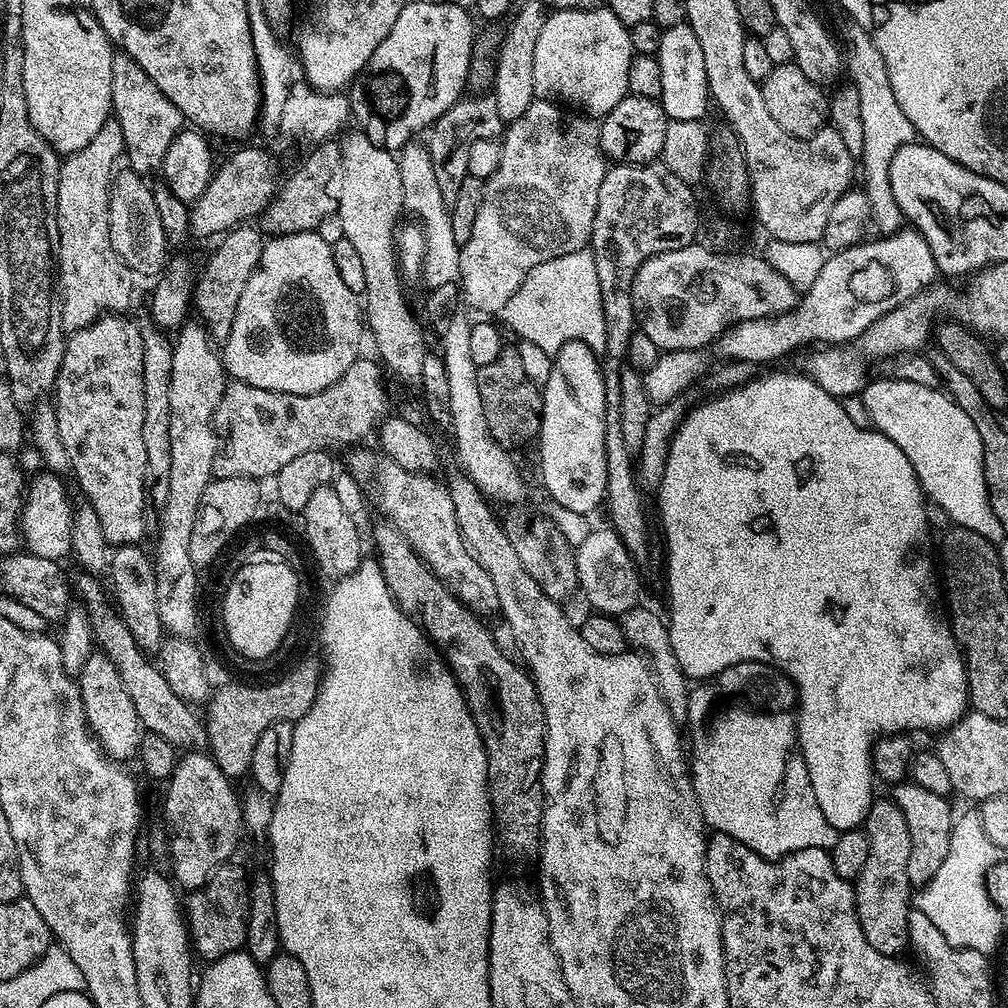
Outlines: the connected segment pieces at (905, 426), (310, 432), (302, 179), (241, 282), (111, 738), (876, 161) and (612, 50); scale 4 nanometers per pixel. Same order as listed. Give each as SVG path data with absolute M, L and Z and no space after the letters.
M895 378L874 381L871 379L865 383L862 389L862 403L871 427L886 438L890 438L890 442L894 442L894 446L898 446L898 450L906 454L925 497L931 503L933 500L952 519L951 523L955 527L974 530L974 534L982 534L982 538L993 542L1005 539L1006 533L1002 530L1002 522L998 522L988 497L982 438L974 422L970 422L970 414L966 414L962 406L955 404L951 396L945 394L939 387L909 384Z
M357 358L350 370L346 370L338 382L326 386L326 390L305 396L258 390L258 386L229 379L224 386L222 402L216 407L214 427L218 433L218 447L212 463L213 473L219 478L272 478L286 462L312 448L332 450L335 444L359 445L363 441L360 439L377 427L378 418L389 411L388 396L380 381L381 365L375 359L364 359Z
M331 139L317 143L313 148L316 149L301 162L300 169L288 181L283 181L282 187L258 217L259 227L269 237L317 231L322 220L337 211L334 177L340 170L341 145Z
M237 226L227 233L196 277L194 312L200 315L197 316L199 323L208 329L208 335L216 342L223 342L230 334L230 326L234 326L234 314L238 310L238 298L242 298L246 282L250 282L250 274L254 274L262 258L265 237L259 227L248 227L252 226Z
M94 650L90 658L86 658L86 666L78 673L80 697L86 714L88 729L92 731L105 752L113 760L128 762L137 755L142 735L142 725L138 718L138 710L134 710L134 701L126 694L126 686L122 686L122 678L118 675L118 666L110 662L105 652Z
M852 26L849 27L848 32L848 48L846 44L846 64L848 60L848 76L852 79L852 84L856 87L856 108L860 111L860 152L858 148L858 160L864 163L864 184L862 184L863 191L868 194L868 202L870 205L870 212L877 221L884 217L884 168L890 168L890 162L894 162L894 154L898 154L900 149L911 145L917 139L914 126L910 126L910 118L906 118L906 114L902 114L902 106L898 106L898 98L894 98L894 89L890 86L890 74L886 74L886 62L882 62L882 54L878 54L878 46L874 46L874 42L870 42L870 38L861 28Z
M606 6L598 8L562 8L553 11L545 19L542 30L538 34L538 40L534 42L534 90L536 91L536 96L542 100L551 100L559 102L564 106L571 106L573 109L579 110L581 113L593 118L603 118L608 115L610 110L614 110L614 106L618 106L618 102L622 102L624 97L629 95L628 75L630 74L630 62L633 55L632 33L629 25L623 24Z

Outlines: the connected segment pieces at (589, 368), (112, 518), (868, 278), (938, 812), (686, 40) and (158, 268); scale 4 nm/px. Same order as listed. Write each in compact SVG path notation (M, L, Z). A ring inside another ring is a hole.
M566 342L557 350L555 356L551 357L550 364L552 369L548 372L548 381L542 384L542 395L544 405L540 411L540 431L538 441L540 440L540 476L544 479L544 488L548 491L548 500L558 506L566 506L566 510L592 514L596 507L598 509L605 503L605 491L607 488L607 458L606 448L604 446L604 419L606 418L606 394L604 393L603 374L601 372L601 361L597 355L590 351L582 342Z
M105 314L95 320L90 326L75 329L67 337L64 346L64 357L58 370L56 387L54 389L54 407L58 418L58 434L62 434L62 446L68 455L71 475L76 475L76 484L81 488L83 499L94 506L94 514L98 514L98 522L102 524L102 534L109 545L140 544L144 536L144 504L146 493L144 490L144 475L146 474L146 445L142 443L142 410L144 409L144 395L142 394L142 346L144 333L129 317L124 314Z
M908 226L908 240L897 232L882 240L865 239L825 259L818 278L799 297L791 312L757 320L738 320L724 329L715 341L717 348L729 361L744 361L753 366L764 364L774 356L784 356L803 344L817 340L820 346L844 346L855 341L876 319L887 312L885 305L895 307L919 295L935 276L936 260L929 243L921 233Z
M901 782L891 789L890 798L902 810L906 818L906 830L910 830L910 858L908 859L908 878L913 885L923 886L932 879L933 874L942 866L948 853L948 843L952 837L954 815L948 796L930 794L922 786L911 782Z
M688 23L675 24L663 29L660 34L660 44L656 47L656 61L660 63L662 72L662 94L660 95L660 106L669 120L698 120L703 121L704 115L710 108L710 93L706 82L706 62L702 62L702 46L698 46L698 38Z
M131 170L117 171L112 178L112 193L108 199L110 222L110 246L126 262L133 273L155 278L164 271L169 259L169 242L162 230L162 218L158 218L158 206L154 206L154 194L149 181L141 173ZM165 248L165 249L164 249Z

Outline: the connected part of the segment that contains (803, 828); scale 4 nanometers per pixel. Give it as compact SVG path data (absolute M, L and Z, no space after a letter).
M696 686L689 691L686 717L688 732L692 735L690 775L705 825L712 832L721 832L742 842L765 860L777 861L791 852L807 848L831 850L838 832L826 822L818 798L814 798L814 790L801 786L796 792L796 772L806 773L806 762L796 739L793 713L753 710L748 706L716 709L711 690L704 687L708 686Z

